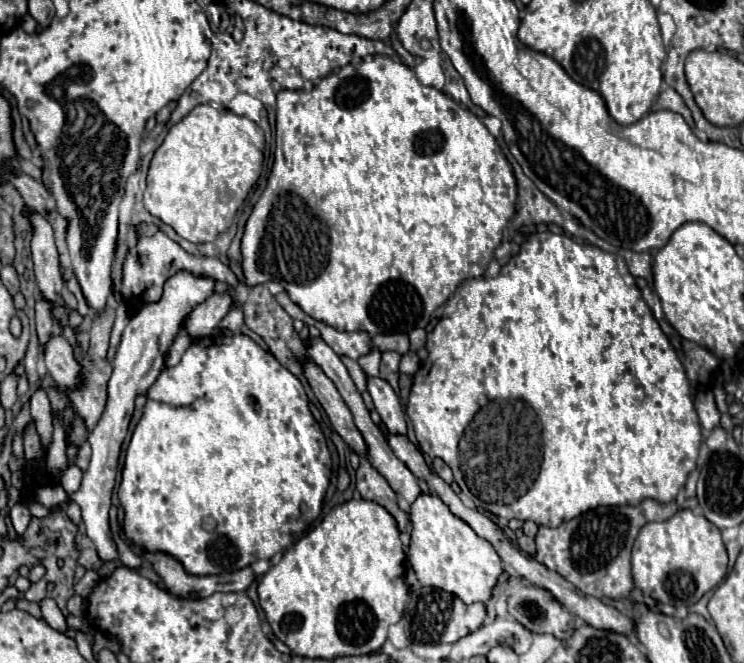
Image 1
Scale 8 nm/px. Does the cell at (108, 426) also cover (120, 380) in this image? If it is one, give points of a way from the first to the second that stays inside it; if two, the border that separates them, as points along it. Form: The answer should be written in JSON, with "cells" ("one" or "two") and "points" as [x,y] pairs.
{"cells":"one","points":[[113,385]]}

